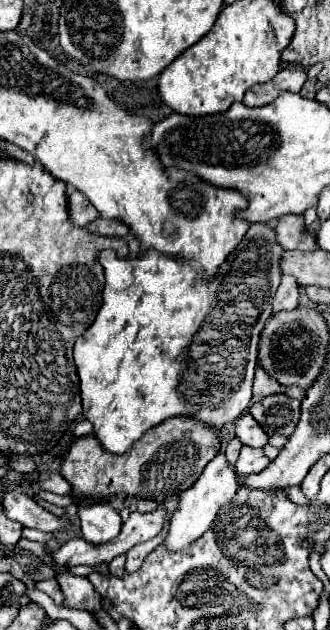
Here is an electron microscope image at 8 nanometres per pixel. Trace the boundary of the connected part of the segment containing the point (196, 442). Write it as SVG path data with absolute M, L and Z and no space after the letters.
M170 417L156 429L150 429L122 455L112 455L102 449L94 435L78 437L62 463L62 477L72 485L76 497L110 497L110 495L138 495L162 503L170 495L180 495L196 483L206 463L210 463L220 449L220 431L204 425L192 417Z

